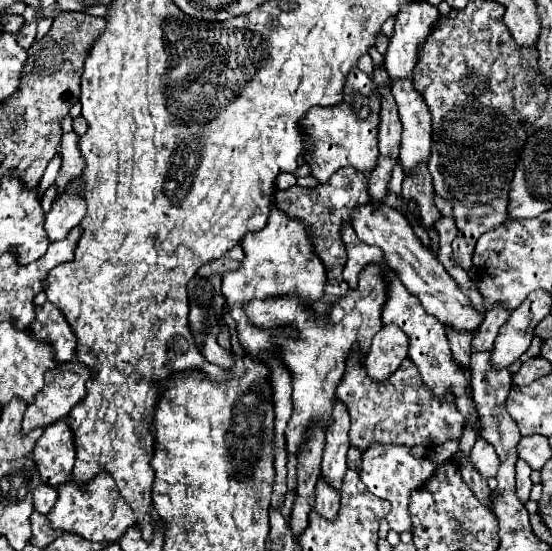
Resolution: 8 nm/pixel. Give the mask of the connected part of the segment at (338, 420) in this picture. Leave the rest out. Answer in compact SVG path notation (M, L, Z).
M337 401L335 409L333 409L333 417L335 423L329 427L327 431L327 443L325 443L325 453L321 459L321 477L325 477L325 481L329 481L333 485L333 489L341 489L341 481L343 475L347 471L347 463L345 463L345 455L349 449L349 413L347 407Z

